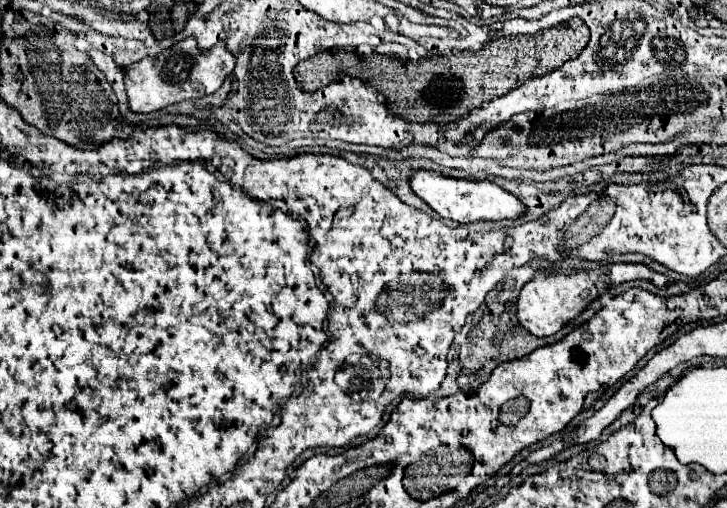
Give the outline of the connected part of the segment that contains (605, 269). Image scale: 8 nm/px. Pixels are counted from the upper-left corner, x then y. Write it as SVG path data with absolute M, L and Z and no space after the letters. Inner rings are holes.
M625 262L599 266L595 270L575 270L571 274L535 274L533 280L523 286L517 300L519 324L537 338L551 336L559 332L571 318L575 318L589 302L593 302L599 296L601 282L605 286L611 286L611 284L623 284L629 280L651 280L659 288L667 284L667 278L663 274L647 268L645 264L625 264Z

